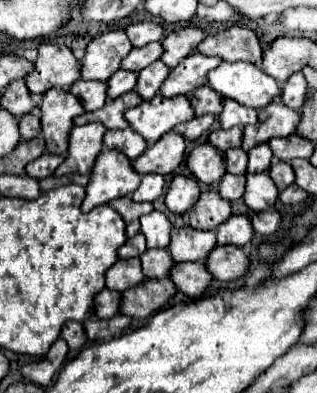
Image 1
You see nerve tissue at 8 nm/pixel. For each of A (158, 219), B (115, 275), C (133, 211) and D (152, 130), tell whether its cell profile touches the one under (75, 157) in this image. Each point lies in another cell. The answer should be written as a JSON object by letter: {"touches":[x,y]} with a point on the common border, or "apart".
{"A":"apart","B":"apart","C":"apart","D":"apart"}

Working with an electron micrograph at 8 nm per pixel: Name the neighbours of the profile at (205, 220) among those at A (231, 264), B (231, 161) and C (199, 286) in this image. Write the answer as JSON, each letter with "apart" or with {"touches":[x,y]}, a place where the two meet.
{"A":"apart","B":"apart","C":"apart"}

